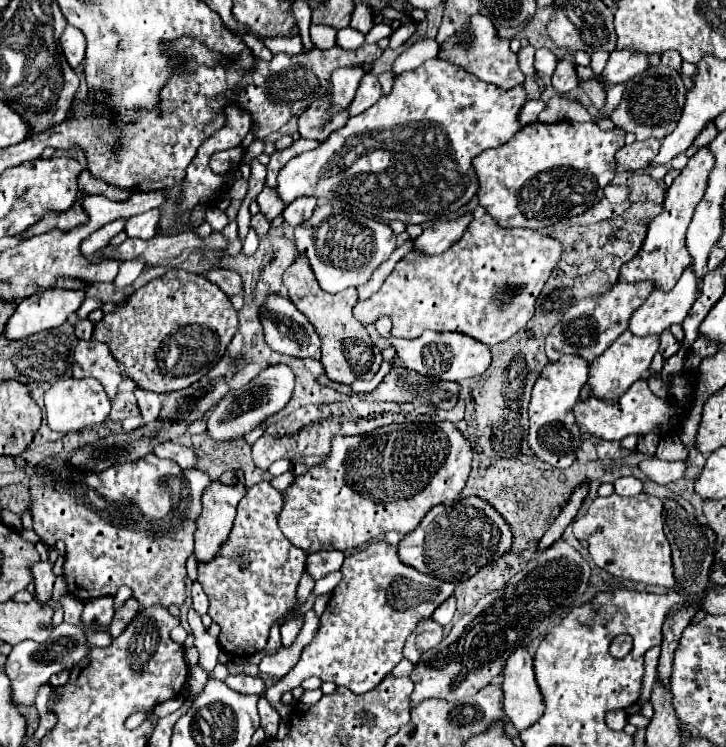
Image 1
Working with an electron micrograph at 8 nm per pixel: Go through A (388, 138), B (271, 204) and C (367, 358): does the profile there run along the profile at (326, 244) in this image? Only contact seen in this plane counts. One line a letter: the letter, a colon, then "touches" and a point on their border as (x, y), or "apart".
A: touches (370, 216)
B: apart
C: touches (318, 281)

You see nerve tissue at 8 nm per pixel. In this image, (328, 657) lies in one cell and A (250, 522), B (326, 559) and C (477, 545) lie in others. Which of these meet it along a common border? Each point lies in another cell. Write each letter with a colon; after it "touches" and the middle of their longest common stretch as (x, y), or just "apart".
A: apart
B: touches (343, 561)
C: touches (412, 567)

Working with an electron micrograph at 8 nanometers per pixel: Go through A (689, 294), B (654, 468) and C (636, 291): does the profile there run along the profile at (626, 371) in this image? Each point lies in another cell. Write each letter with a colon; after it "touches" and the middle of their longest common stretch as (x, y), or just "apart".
A: touches (641, 336)
B: apart
C: touches (607, 347)

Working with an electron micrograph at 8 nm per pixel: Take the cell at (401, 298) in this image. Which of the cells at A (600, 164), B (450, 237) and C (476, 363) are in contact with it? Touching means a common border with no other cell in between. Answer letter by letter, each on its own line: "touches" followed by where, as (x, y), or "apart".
A: touches (511, 227)
B: touches (448, 248)
C: touches (429, 329)

